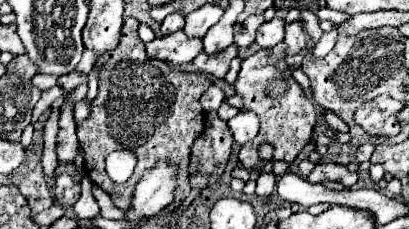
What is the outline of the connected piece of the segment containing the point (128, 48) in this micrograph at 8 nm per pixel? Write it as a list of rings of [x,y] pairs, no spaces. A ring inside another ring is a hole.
[[[127,17],[123,39],[117,49],[109,55],[101,55],[93,65],[99,71],[99,93],[91,103],[91,115],[81,127],[77,127],[77,137],[85,151],[85,173],[95,185],[107,191],[113,203],[123,211],[127,211],[133,201],[135,183],[161,159],[177,165],[177,183],[181,183],[181,187],[173,193],[175,203],[181,203],[189,195],[189,179],[183,177],[183,173],[187,173],[187,161],[195,139],[205,131],[205,115],[199,105],[199,97],[213,85],[207,75],[183,71],[149,59],[137,29],[139,21],[135,17]],[[117,149],[131,149],[139,159],[133,177],[123,185],[111,181],[105,171],[105,157]]]

